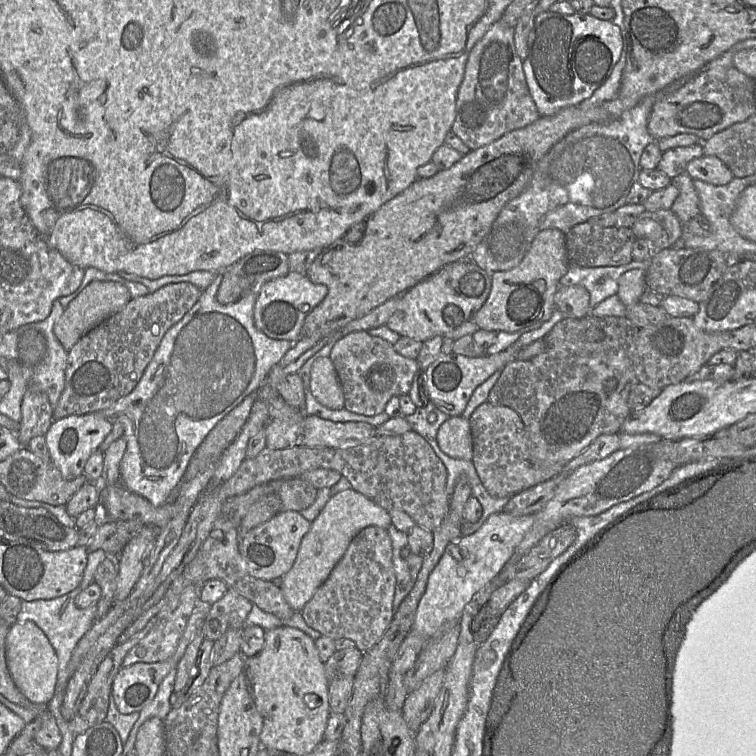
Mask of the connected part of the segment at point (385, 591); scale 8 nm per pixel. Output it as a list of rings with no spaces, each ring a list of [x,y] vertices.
[[[369,526],[352,539],[327,580],[300,613],[306,624],[322,636],[352,640],[355,648],[366,652],[379,642],[393,619],[395,584],[388,531]]]

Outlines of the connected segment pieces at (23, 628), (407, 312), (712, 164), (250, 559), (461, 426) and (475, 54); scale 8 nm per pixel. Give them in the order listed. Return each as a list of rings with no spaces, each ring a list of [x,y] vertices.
[[[32,621],[15,623],[6,636],[6,664],[18,690],[33,704],[47,704],[57,682],[58,657],[44,632]]]
[[[472,261],[448,264],[404,292],[386,326],[401,337],[421,343],[435,336],[446,336],[455,341],[463,336],[472,335],[479,330],[474,322],[474,315],[489,296],[491,274]]]
[[[702,156],[687,164],[685,172],[692,178],[712,184],[725,185],[733,178],[731,170],[716,156]]]
[[[279,512],[269,521],[243,533],[238,550],[246,565],[248,573],[261,580],[271,582],[283,576],[291,569],[296,559],[302,538],[308,533],[311,522],[299,512]]]
[[[462,416],[450,417],[437,433],[437,443],[446,455],[455,459],[471,461],[473,443],[470,423]]]
[[[503,21],[494,23],[472,48],[465,67],[463,81],[456,99],[456,116],[451,131],[470,149],[476,150],[513,130],[526,127],[540,117],[530,95],[522,60],[514,45],[514,28]]]

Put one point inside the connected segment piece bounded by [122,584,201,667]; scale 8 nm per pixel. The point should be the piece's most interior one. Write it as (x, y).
(162, 634)

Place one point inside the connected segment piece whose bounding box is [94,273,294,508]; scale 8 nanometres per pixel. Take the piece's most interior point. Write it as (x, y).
(206, 364)

